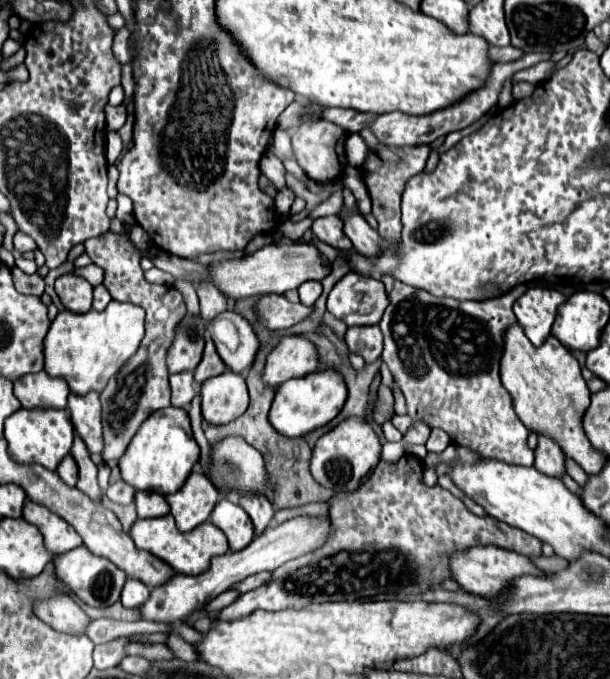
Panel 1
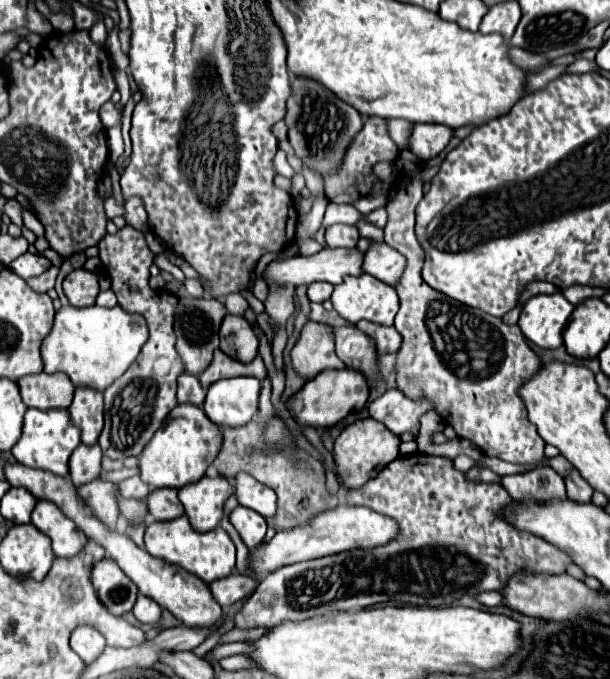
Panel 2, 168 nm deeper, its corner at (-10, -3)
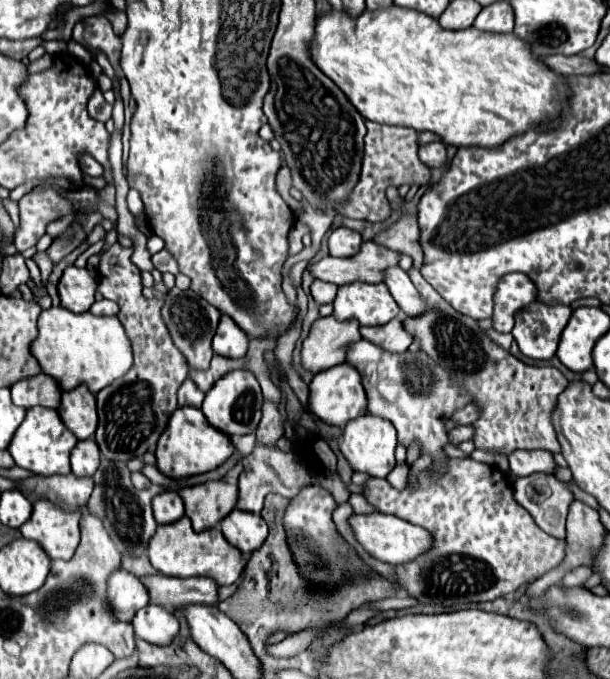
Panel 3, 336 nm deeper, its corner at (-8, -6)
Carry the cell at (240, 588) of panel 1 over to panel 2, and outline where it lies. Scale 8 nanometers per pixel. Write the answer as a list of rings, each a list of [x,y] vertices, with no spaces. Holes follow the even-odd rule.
[[[231,574],[231,576],[225,576],[221,580],[215,580],[209,588],[211,588],[215,600],[221,604],[221,608],[227,612],[235,602],[239,602],[245,596],[249,596],[251,592],[255,592],[257,584],[259,582],[251,580],[249,576]]]

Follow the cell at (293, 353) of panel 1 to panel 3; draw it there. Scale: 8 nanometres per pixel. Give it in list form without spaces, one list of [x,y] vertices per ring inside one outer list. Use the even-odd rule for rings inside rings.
[[[321,317],[315,321],[309,337],[303,343],[303,367],[319,373],[345,361],[351,343],[359,341],[359,323],[353,319],[337,321],[335,317]]]

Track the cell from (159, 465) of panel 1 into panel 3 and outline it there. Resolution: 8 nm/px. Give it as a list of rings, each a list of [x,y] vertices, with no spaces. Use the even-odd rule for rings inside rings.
[[[179,407],[171,419],[167,429],[163,431],[163,435],[157,441],[157,469],[171,477],[171,479],[181,479],[181,477],[191,477],[191,475],[201,475],[207,471],[217,469],[219,465],[223,465],[231,455],[235,453],[235,447],[231,443],[231,439],[217,431],[215,427],[211,427],[205,419],[205,415],[201,413],[201,409],[195,407]]]

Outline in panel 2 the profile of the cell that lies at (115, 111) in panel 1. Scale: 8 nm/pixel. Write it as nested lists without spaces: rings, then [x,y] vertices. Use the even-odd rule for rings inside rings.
[[[107,102],[103,108],[101,108],[101,122],[111,128],[111,126],[119,126],[121,124],[121,112],[115,108],[113,102]]]

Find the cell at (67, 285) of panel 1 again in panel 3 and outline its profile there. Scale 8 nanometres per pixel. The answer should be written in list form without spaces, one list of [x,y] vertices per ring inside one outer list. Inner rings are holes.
[[[67,267],[59,281],[59,297],[61,305],[73,313],[85,313],[95,301],[97,275],[87,269]]]

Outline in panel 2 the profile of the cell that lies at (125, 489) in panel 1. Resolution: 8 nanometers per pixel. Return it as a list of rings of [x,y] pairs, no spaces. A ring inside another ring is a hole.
[[[133,476],[133,478],[127,478],[127,480],[119,482],[119,494],[121,494],[123,498],[145,500],[149,492],[151,492],[151,488],[149,488],[139,476]]]

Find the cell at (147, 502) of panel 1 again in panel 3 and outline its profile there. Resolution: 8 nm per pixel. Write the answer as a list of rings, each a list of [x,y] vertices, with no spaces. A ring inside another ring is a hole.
[[[163,491],[153,499],[153,515],[159,525],[173,523],[185,515],[183,499],[177,491]]]

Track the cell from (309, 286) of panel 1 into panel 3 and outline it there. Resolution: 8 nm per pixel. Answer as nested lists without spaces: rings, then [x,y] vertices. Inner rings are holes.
[[[315,279],[313,285],[311,285],[311,295],[313,295],[313,299],[315,299],[319,305],[323,305],[323,303],[333,303],[333,299],[335,299],[335,295],[337,295],[337,289],[339,289],[339,287],[333,285],[333,283]]]

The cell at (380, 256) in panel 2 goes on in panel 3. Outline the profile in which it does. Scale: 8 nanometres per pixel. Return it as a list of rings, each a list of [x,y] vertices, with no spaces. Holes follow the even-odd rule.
[[[391,267],[389,271],[385,271],[385,285],[389,287],[393,299],[407,317],[417,317],[425,313],[427,303],[421,299],[419,291],[401,267]]]

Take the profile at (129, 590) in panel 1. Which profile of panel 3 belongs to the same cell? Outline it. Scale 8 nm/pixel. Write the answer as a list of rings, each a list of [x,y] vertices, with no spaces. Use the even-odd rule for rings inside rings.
[[[149,603],[141,611],[137,611],[131,621],[135,627],[135,635],[151,645],[169,645],[179,635],[179,619],[173,611]]]

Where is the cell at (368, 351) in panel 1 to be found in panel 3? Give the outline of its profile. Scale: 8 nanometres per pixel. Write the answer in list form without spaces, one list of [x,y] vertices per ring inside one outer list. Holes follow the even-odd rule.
[[[395,317],[389,323],[379,327],[361,327],[361,335],[363,339],[369,339],[371,343],[395,353],[407,351],[413,341],[403,327],[403,317]]]

